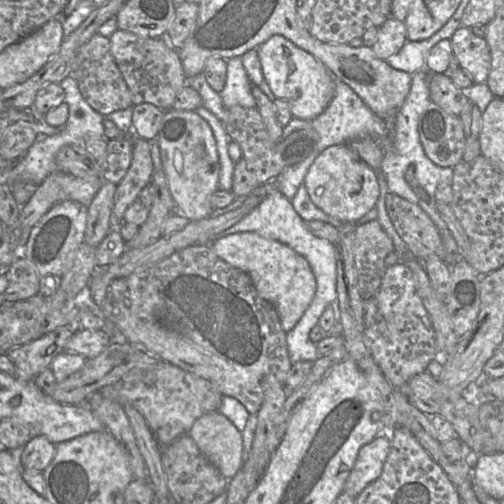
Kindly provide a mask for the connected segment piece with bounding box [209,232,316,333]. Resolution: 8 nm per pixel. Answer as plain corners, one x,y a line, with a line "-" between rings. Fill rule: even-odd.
240,232
212,240
209,244
218,257
246,272
258,294
276,308
283,330
292,330
310,305
316,292
316,279
307,260
285,244
264,238
253,232

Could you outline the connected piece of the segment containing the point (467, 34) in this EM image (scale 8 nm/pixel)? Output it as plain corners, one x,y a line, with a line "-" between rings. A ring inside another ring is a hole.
460,26
450,38
452,54
460,68
470,75
473,83
486,83
491,67
491,52
484,38
475,36
467,27

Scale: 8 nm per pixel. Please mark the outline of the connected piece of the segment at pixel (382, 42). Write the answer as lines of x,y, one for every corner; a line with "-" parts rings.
389,17
379,27
377,40
372,49
378,58
385,60
387,57
396,54
407,40
404,22

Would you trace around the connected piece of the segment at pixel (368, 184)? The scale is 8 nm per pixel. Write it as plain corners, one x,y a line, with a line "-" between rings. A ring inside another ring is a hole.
347,144
323,150
310,166
303,185
315,206
342,222
357,222
375,207
380,193
376,172

